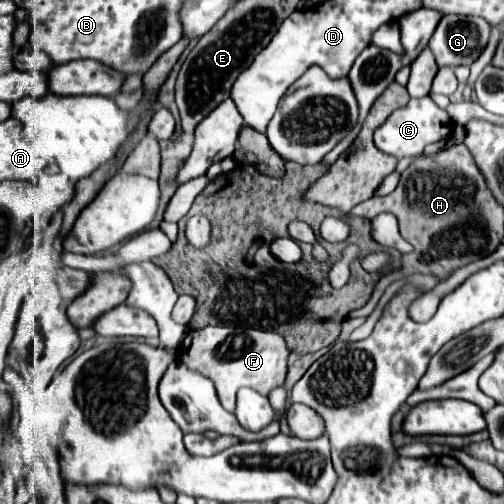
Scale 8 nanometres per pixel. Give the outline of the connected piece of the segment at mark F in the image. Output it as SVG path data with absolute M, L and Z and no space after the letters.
M205 326L201 330L189 330L181 346L181 360L191 370L213 380L223 408L233 412L235 394L239 388L249 386L267 396L275 386L281 386L285 382L289 348L285 338L275 332L239 326Z

